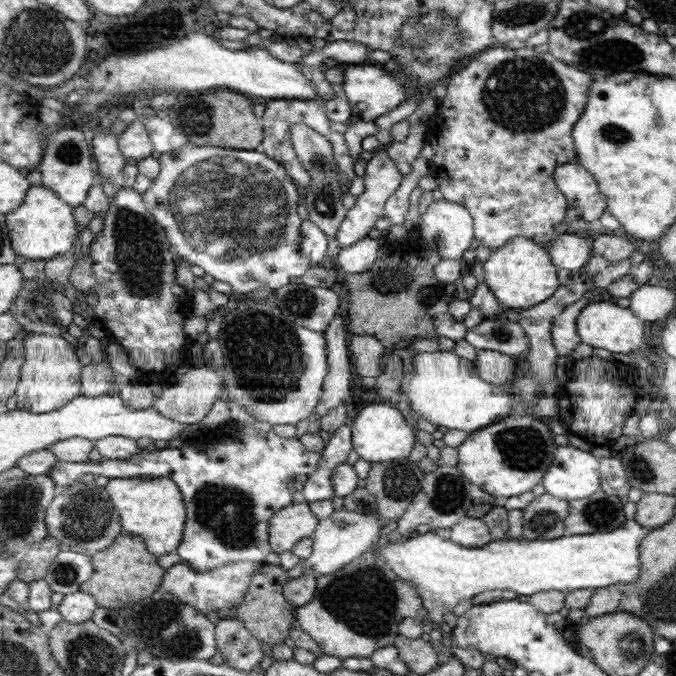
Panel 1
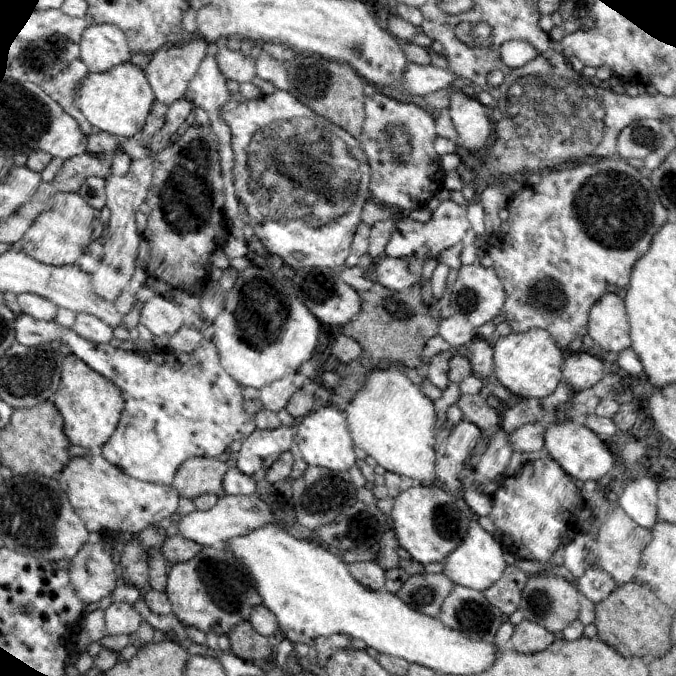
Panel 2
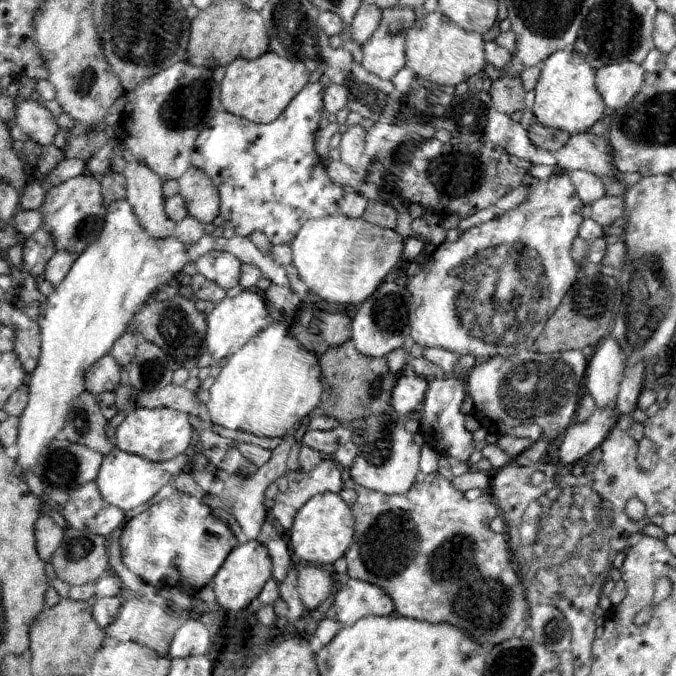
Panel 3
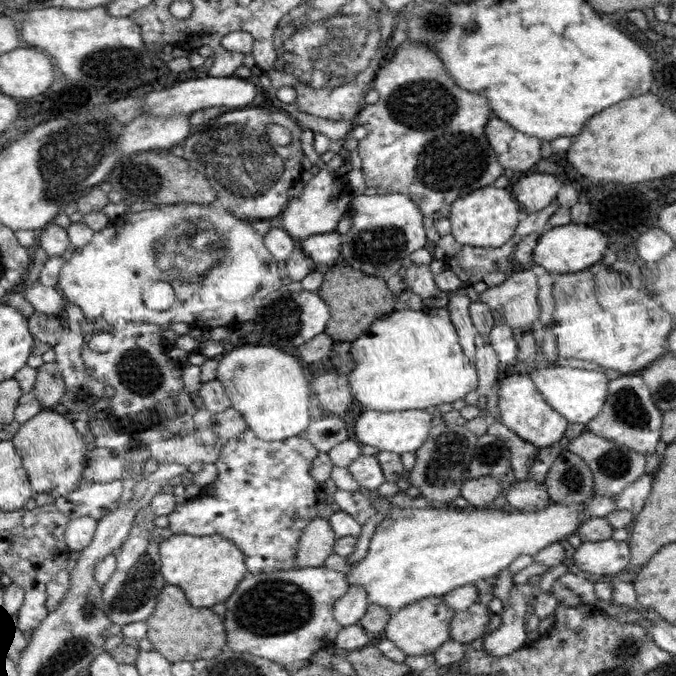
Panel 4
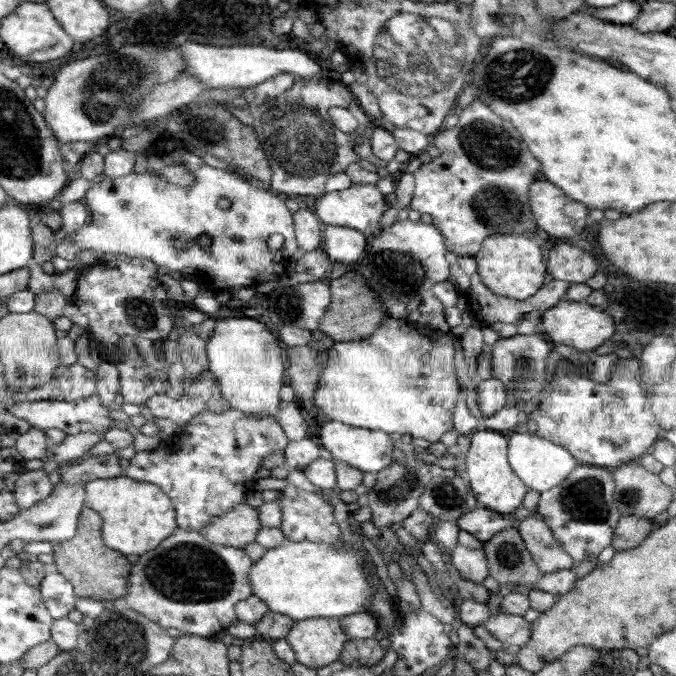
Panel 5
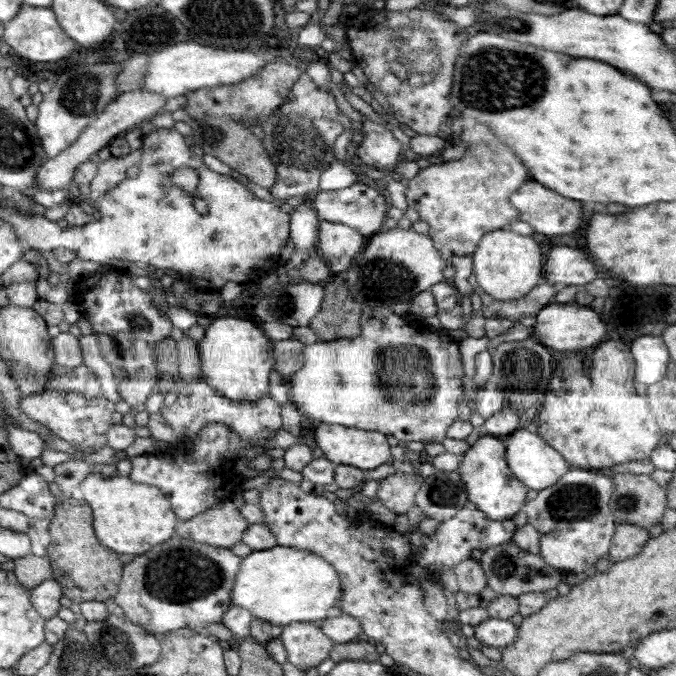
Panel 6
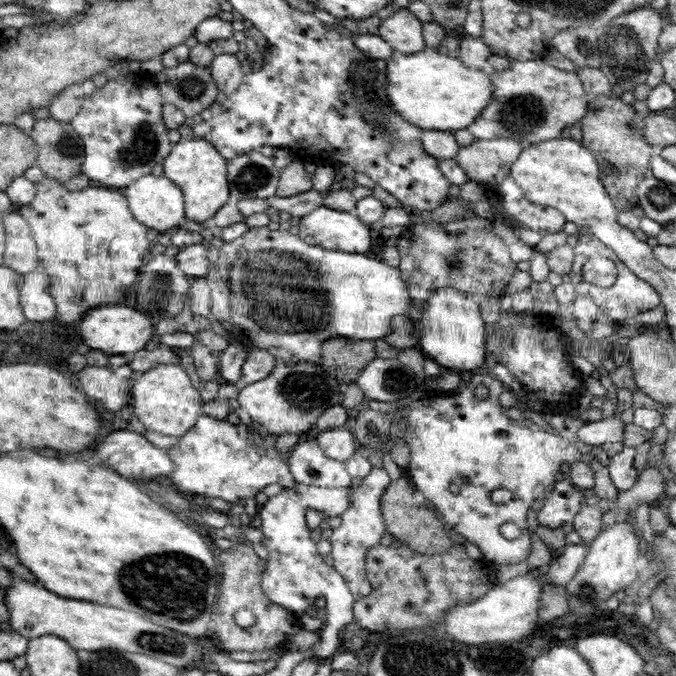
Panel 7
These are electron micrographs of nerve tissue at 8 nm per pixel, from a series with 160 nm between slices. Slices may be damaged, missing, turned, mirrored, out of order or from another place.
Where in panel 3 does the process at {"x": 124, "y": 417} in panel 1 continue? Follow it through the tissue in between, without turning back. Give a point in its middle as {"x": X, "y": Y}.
{"x": 383, "y": 54}

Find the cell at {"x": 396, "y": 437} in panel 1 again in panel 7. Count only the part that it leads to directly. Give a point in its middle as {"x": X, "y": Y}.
{"x": 341, "y": 230}

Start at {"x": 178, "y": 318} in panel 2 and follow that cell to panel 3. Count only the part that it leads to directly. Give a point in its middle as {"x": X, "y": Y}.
{"x": 351, "y": 151}

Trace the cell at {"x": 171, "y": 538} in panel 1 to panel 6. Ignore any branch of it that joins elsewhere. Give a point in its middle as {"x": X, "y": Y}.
{"x": 129, "y": 517}

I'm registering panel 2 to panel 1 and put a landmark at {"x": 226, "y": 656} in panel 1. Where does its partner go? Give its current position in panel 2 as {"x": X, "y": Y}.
{"x": 91, "y": 568}

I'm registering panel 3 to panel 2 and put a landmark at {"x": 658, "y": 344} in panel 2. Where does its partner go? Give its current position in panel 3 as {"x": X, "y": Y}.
{"x": 347, "y": 658}

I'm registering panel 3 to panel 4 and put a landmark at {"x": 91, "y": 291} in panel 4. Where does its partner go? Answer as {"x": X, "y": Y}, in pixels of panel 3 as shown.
{"x": 541, "y": 190}

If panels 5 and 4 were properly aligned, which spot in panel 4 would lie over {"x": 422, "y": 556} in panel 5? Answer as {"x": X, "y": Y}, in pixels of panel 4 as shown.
{"x": 486, "y": 519}

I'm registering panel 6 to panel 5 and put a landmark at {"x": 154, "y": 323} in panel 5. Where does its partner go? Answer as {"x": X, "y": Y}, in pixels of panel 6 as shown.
{"x": 154, "y": 323}

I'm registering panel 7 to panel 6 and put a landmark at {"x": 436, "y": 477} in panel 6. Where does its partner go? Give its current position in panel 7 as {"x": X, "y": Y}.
{"x": 251, "y": 192}

